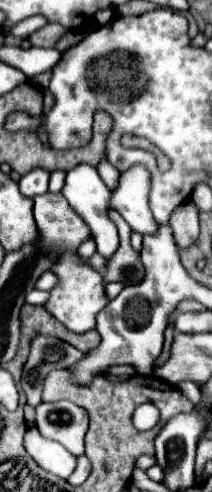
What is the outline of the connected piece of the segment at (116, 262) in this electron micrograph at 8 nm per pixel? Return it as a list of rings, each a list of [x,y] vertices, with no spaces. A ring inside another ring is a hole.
[[[111,209],[111,219],[113,219],[113,223],[119,229],[121,245],[115,251],[115,255],[107,261],[105,281],[107,279],[125,279],[125,285],[137,283],[137,279],[141,279],[141,275],[143,275],[143,263],[141,263],[139,255],[129,245],[131,227],[125,223],[125,219],[121,215],[117,215],[115,209]]]

